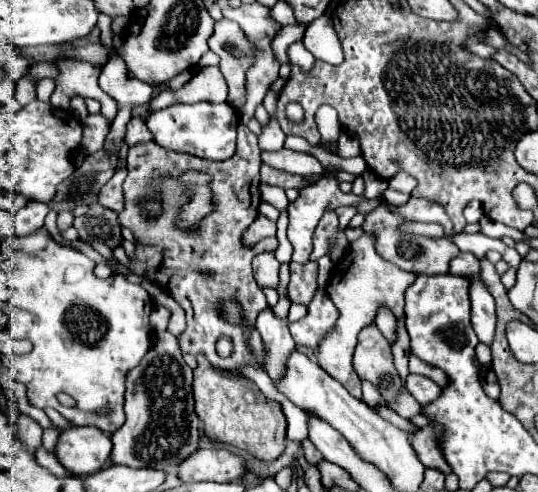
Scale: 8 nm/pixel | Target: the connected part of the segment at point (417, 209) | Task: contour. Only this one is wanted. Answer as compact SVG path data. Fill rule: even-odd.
M410 197L410 201L406 205L394 207L392 211L400 213L404 219L410 219L410 221L436 221L436 223L440 223L444 227L446 235L456 234L454 227L452 227L452 221L444 213L444 209L438 203L432 203L428 199Z

